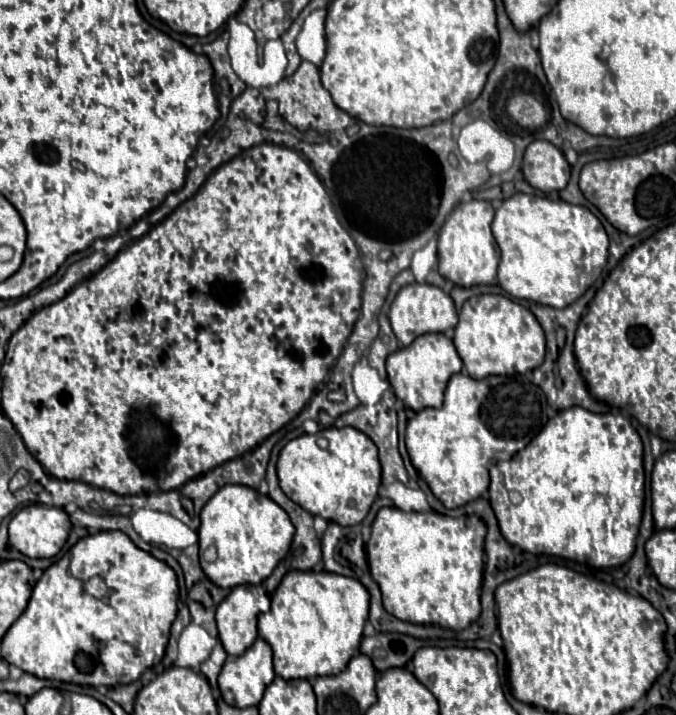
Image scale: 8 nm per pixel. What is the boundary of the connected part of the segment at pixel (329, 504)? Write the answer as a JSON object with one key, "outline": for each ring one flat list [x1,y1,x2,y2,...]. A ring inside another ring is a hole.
{"outline":[[327,428,319,434,303,434,291,440,279,454,277,474,281,490,289,500,305,508,309,514,321,516,327,522,337,522,339,526,359,524,377,498,381,484,377,448,355,428],[319,436,329,440,325,450,317,446]]}

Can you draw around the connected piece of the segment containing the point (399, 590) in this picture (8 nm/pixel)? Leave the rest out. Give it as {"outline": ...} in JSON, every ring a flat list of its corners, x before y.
{"outline":[[381,508,371,526,367,560,371,576,383,592,385,610,411,624,437,624,451,630,471,626,481,614,479,592,483,580,483,538,485,524,475,516,449,518,437,512,403,512,399,508]]}

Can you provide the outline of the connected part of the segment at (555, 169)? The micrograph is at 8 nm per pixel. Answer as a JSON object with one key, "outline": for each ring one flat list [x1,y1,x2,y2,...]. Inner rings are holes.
{"outline":[[535,140,525,150,521,170,525,180,533,188,541,192,551,192,563,190,567,186,571,166,557,146,547,140]]}

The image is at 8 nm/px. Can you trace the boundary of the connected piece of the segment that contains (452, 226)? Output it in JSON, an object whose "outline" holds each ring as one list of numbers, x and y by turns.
{"outline":[[471,200,455,206,455,210,449,214,439,232,439,274,443,278,463,288,491,284,495,280,499,252,495,248,495,238,491,234,493,214,493,204,485,200]]}

